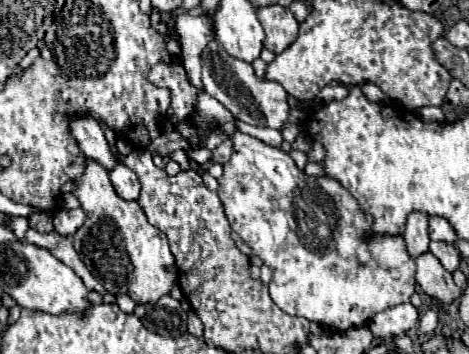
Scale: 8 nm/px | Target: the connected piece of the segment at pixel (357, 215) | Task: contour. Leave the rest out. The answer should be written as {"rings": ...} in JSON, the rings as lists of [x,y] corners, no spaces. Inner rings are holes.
{"rings":[[[236,132],[232,136],[232,142],[234,142],[234,152],[230,156],[230,160],[224,164],[224,176],[220,178],[220,186],[218,186],[218,196],[224,204],[224,210],[226,210],[226,216],[228,216],[228,222],[232,226],[232,230],[252,248],[252,252],[272,270],[272,282],[270,282],[270,298],[286,312],[286,314],[292,314],[292,316],[304,316],[306,320],[310,322],[318,322],[320,326],[328,328],[328,330],[334,330],[336,332],[344,332],[344,330],[350,330],[350,328],[358,328],[358,326],[366,326],[366,322],[372,320],[374,314],[390,308],[390,306],[396,306],[400,302],[410,302],[410,296],[414,294],[414,288],[416,288],[416,280],[414,280],[414,260],[412,256],[408,254],[406,250],[406,242],[402,236],[380,236],[380,234],[366,234],[368,230],[372,230],[372,216],[364,214],[356,202],[356,198],[342,188],[342,184],[338,184],[338,180],[334,178],[328,178],[328,176],[308,176],[304,174],[304,170],[300,170],[300,180],[298,180],[298,166],[294,164],[294,160],[282,152],[280,148],[274,148],[274,146],[268,146],[252,136],[246,136],[242,132]],[[338,238],[344,238],[344,240],[350,240],[350,242],[324,242],[324,240],[336,240]]]}

